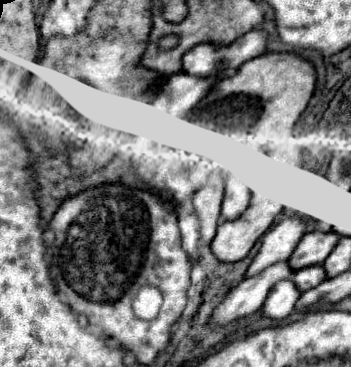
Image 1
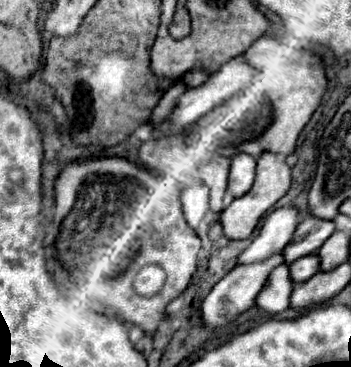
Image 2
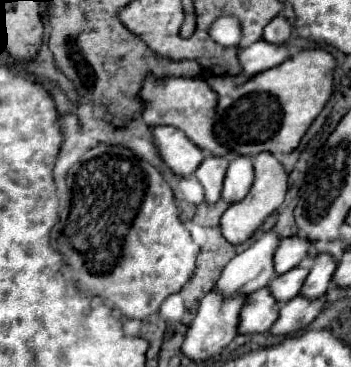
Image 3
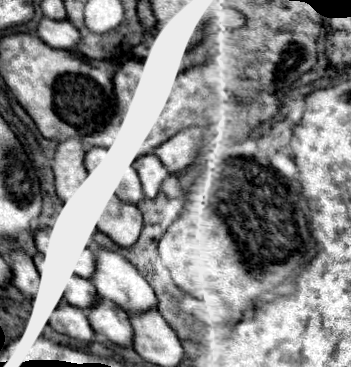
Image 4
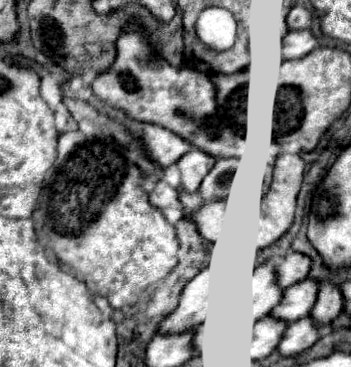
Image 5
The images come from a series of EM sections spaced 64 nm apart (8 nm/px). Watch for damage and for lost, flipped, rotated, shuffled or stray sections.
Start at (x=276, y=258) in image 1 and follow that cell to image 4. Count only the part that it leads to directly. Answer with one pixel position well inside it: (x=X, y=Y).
(x=115, y=280)

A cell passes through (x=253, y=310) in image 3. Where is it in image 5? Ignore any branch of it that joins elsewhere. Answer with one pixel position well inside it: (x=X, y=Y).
(x=257, y=345)

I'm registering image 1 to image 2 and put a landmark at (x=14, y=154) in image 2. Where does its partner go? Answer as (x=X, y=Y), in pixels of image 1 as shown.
(x=16, y=168)

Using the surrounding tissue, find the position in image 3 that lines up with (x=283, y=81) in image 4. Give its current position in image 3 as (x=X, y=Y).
(x=77, y=69)

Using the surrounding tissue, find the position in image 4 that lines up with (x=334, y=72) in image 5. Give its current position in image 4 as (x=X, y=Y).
(x=15, y=56)

